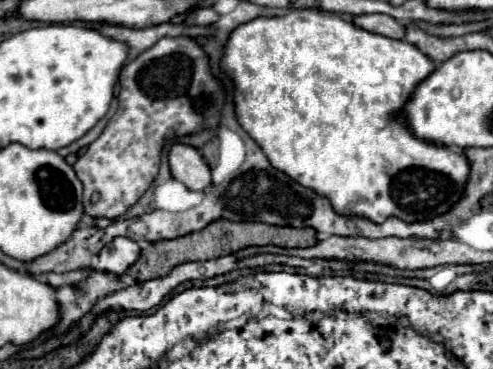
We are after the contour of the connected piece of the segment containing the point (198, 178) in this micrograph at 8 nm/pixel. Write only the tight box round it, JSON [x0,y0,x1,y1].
[168,144,212,192]

